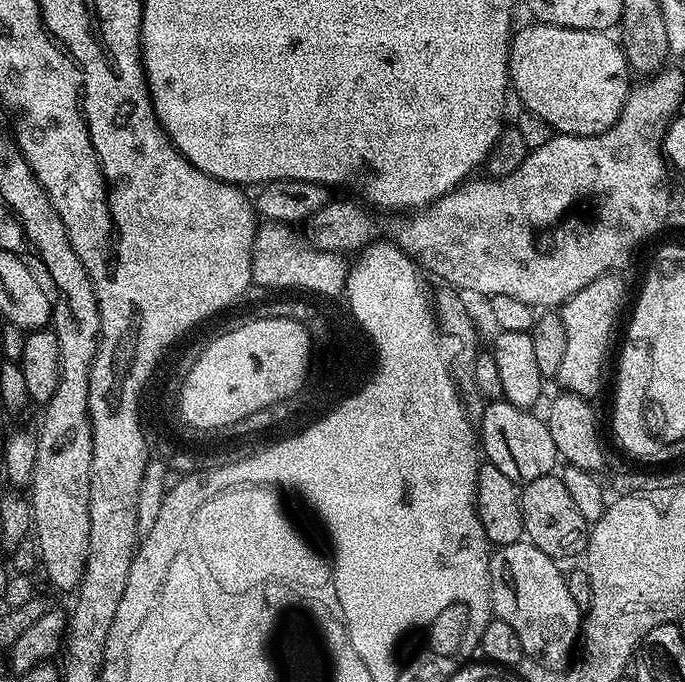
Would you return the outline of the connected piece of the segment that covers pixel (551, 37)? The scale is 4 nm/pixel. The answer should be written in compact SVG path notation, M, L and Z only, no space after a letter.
M528 22L525 28L517 27L508 45L508 79L514 96L524 103L529 112L546 118L557 133L566 136L600 136L622 114L622 106L630 91L628 76L630 67L621 45L611 40L608 32L574 30L562 26L550 26L539 22Z

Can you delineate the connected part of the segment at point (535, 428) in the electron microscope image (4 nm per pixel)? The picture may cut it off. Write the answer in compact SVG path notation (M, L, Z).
M496 398L492 404L483 409L478 420L478 440L482 445L482 452L486 455L487 463L493 464L506 478L515 480L517 485L523 486L534 478L542 478L553 471L558 464L554 438L550 438L550 430L543 419L535 415L535 411L519 408L509 400Z

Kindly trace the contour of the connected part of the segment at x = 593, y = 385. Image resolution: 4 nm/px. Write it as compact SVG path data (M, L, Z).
M616 274L594 278L578 294L559 305L562 326L566 326L566 354L562 358L562 370L558 370L555 379L565 392L576 396L593 398L600 392L600 383L604 380L604 359L608 356L608 343L612 340L612 327L616 324L616 315L620 312L620 303L624 300L624 284Z

